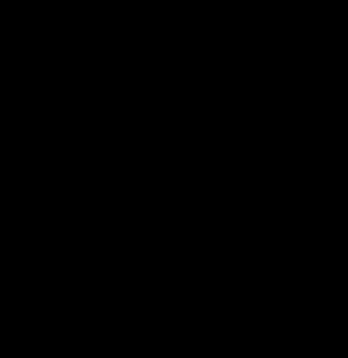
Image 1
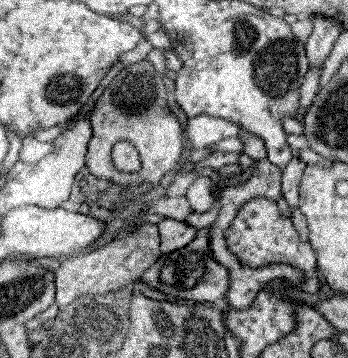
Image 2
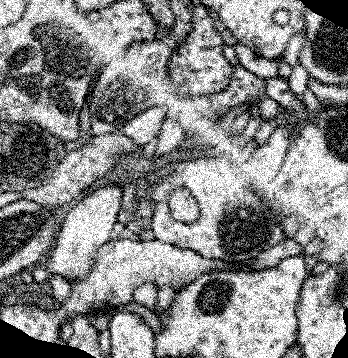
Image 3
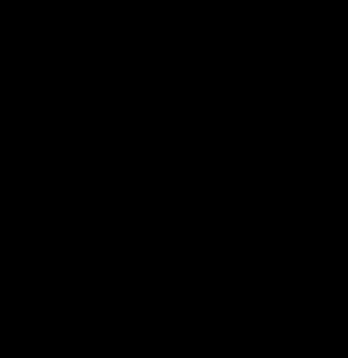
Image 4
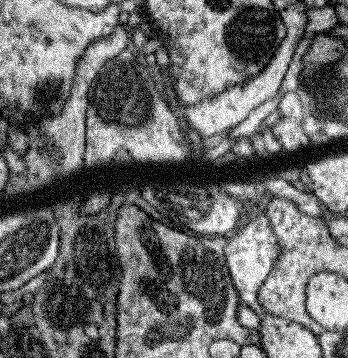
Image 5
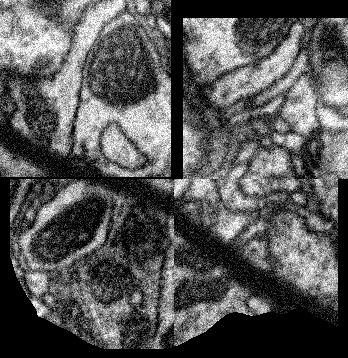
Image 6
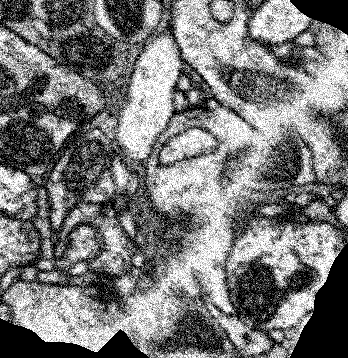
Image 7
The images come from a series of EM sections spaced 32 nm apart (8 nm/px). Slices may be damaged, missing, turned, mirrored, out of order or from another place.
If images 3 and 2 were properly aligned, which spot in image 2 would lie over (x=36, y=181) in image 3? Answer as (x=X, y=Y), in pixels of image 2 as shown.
(x=75, y=300)

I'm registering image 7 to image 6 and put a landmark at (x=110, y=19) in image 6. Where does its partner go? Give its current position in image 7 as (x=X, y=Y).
(x=312, y=162)

